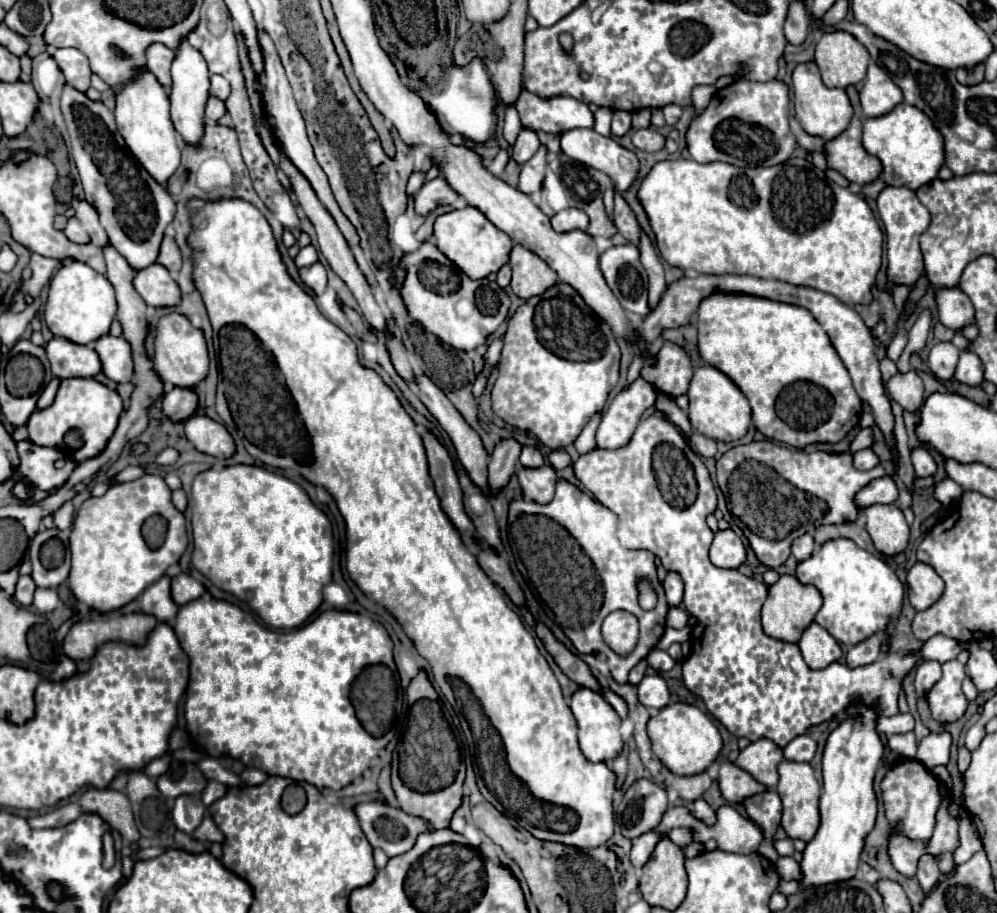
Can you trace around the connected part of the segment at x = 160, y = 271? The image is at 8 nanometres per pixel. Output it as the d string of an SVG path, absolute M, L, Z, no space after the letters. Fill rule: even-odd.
M158 263L136 271L134 287L140 297L152 307L174 307L182 299L178 283L170 277L166 267Z

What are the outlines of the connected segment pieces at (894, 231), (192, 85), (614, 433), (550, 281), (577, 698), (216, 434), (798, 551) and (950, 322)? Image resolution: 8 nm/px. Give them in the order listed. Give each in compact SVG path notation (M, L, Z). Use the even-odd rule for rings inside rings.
M886 187L878 195L878 215L886 229L886 255L888 255L886 279L888 279L888 283L910 287L926 273L918 239L930 225L930 211L920 203L920 199L916 197L916 193L912 189Z
M188 39L176 51L176 59L172 63L172 89L170 89L170 103L172 103L172 121L174 129L180 133L182 141L190 147L200 147L202 131L204 131L204 109L206 99L210 97L210 81L208 81L208 67L204 57L198 49L192 49Z
M642 377L632 381L626 389L622 389L610 407L604 411L596 443L600 449L618 449L624 447L636 431L642 413L654 405L656 401L656 387Z
M516 245L510 255L510 267L512 267L512 291L522 297L530 299L534 295L542 295L546 289L554 287L558 283L558 275L548 267L546 261L542 261L532 251L524 249L522 245Z
M580 687L570 699L570 709L578 723L578 741L586 759L590 759L592 763L600 763L600 761L612 761L622 753L624 743L620 739L620 717L600 693Z
M192 415L188 419L186 437L198 451L218 459L228 459L236 451L234 439L226 427L206 415Z
M810 533L800 535L798 539L794 539L794 543L792 543L792 547L790 547L792 555L794 555L798 561L802 561L802 559L810 557L812 549L814 549L814 539L812 539L812 535L810 535Z
M936 289L940 323L952 331L960 331L974 323L974 307L960 289Z

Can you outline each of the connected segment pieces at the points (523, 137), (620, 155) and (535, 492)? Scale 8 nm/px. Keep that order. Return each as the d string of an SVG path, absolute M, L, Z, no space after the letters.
M524 129L518 135L518 139L516 139L516 143L514 143L512 151L510 151L510 159L516 161L518 165L522 165L538 151L538 147L540 147L540 141L538 141L536 133L530 131L530 129Z
M570 129L570 131L564 131L560 135L560 147L574 161L580 161L584 165L590 165L590 167L606 173L616 183L616 187L622 189L622 191L628 189L636 179L636 173L638 173L636 155L632 151L620 147L612 137L598 135L594 129Z
M550 465L538 467L538 469L518 469L518 481L524 493L524 499L536 501L536 503L550 503L554 499L554 487L556 487L556 471Z

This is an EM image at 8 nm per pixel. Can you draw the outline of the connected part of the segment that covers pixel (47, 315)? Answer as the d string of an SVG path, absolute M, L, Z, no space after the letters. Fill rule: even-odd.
M80 261L64 263L52 277L48 301L44 307L44 321L56 337L64 337L78 345L88 345L110 331L114 315L116 315L114 287L104 275L96 273L86 263Z

